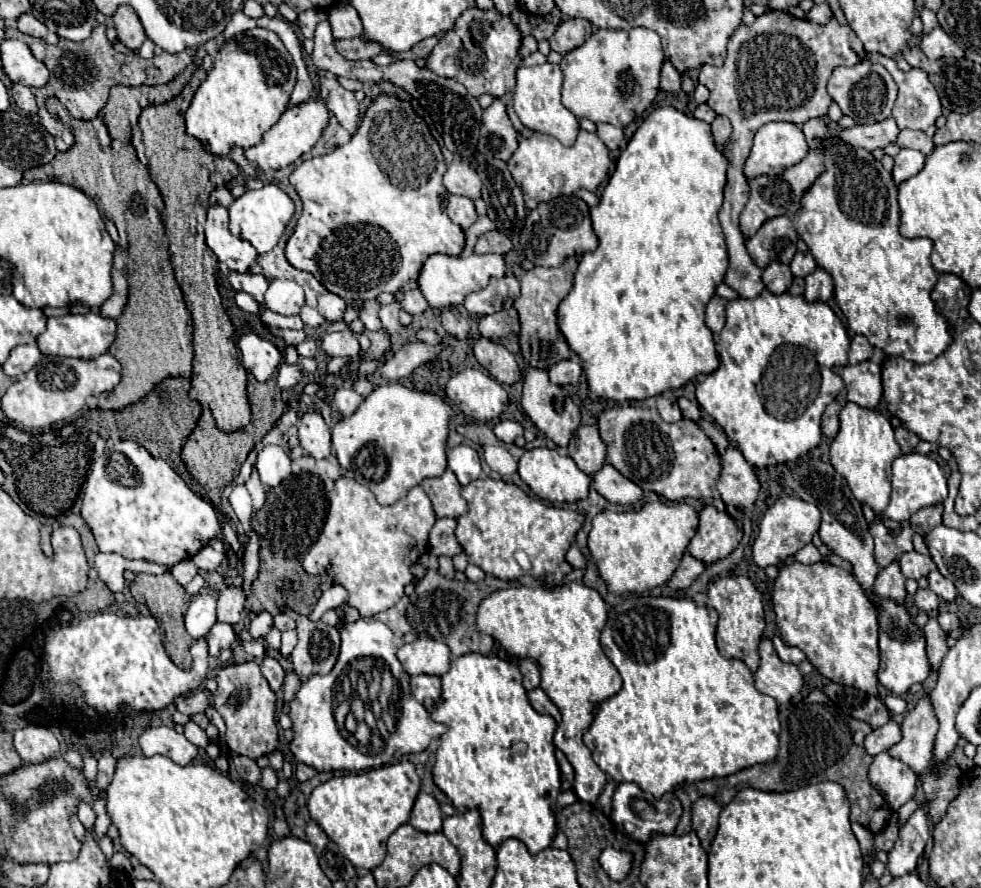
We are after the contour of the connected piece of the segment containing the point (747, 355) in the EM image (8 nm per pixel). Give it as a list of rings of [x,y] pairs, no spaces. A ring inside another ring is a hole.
[[[763,290],[753,300],[747,300],[747,298],[731,300],[727,304],[727,324],[719,334],[716,350],[720,359],[719,368],[713,374],[709,374],[703,382],[697,384],[697,392],[695,392],[697,402],[725,430],[727,438],[741,450],[741,454],[745,456],[745,460],[751,466],[755,466],[755,468],[771,468],[771,466],[777,466],[777,464],[795,462],[797,458],[801,458],[803,454],[807,454],[809,450],[813,450],[813,448],[817,448],[821,444],[821,416],[823,416],[823,410],[827,408],[827,404],[831,404],[835,400],[835,396],[845,386],[841,376],[835,374],[833,368],[837,364],[847,364],[847,352],[849,352],[849,334],[847,334],[843,322],[835,316],[835,312],[827,304],[823,304],[823,302],[809,304],[803,296],[791,296],[789,292],[777,296],[777,294],[771,294],[769,290]]]

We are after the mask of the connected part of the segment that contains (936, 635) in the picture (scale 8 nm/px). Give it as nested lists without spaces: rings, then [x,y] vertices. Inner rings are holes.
[[[929,618],[929,622],[923,628],[923,632],[925,632],[925,638],[927,638],[927,656],[929,656],[929,662],[937,670],[941,666],[943,656],[949,650],[947,642],[945,642],[947,634],[941,630],[941,626],[939,626],[939,622],[935,618]]]

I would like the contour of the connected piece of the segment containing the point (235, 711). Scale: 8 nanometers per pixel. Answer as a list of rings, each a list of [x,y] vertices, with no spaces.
[[[241,662],[223,666],[217,672],[217,692],[213,694],[213,708],[227,724],[225,740],[235,754],[257,760],[271,754],[279,744],[279,726],[275,720],[275,692],[269,688],[265,676],[255,662]]]

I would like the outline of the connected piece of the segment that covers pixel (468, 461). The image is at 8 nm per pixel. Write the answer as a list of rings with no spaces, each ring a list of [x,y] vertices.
[[[455,446],[447,452],[449,470],[457,476],[461,486],[467,486],[469,482],[477,480],[481,476],[481,460],[477,452],[469,446]]]

